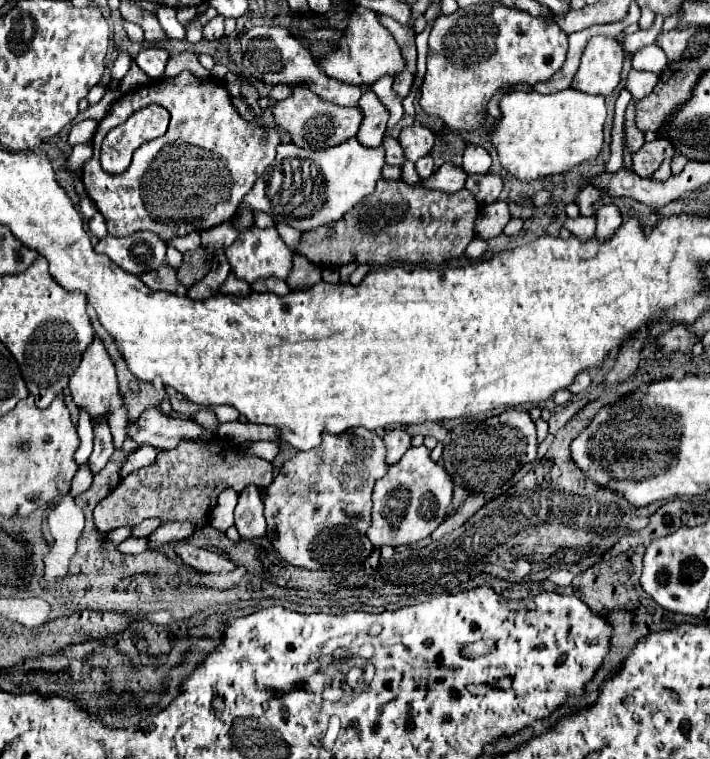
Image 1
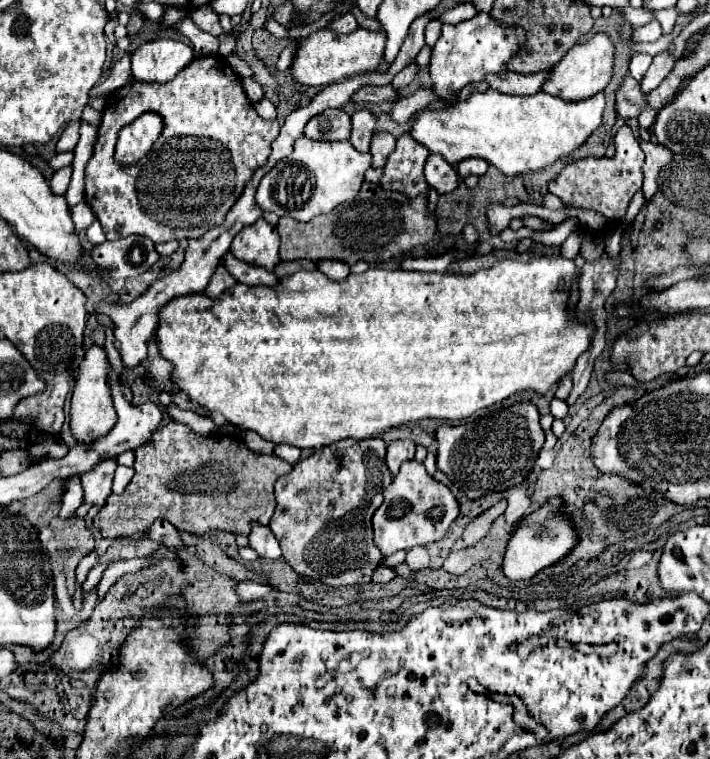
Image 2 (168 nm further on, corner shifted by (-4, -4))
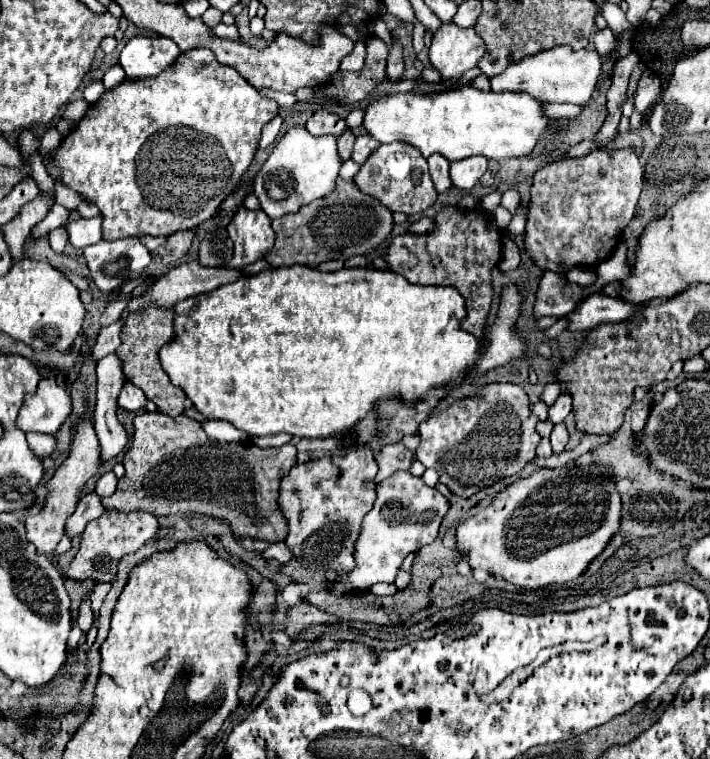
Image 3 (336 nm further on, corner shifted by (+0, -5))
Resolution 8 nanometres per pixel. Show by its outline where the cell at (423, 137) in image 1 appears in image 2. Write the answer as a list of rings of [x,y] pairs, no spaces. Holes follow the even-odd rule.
[[[402,134],[396,140],[392,156],[388,156],[378,186],[396,190],[406,198],[416,198],[420,194],[428,196],[430,186],[424,178],[424,162],[428,154],[426,146],[420,146],[420,142],[416,142],[410,134]]]

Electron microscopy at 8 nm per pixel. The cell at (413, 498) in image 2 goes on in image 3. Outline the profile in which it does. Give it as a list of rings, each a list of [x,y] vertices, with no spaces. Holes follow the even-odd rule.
[[[396,471],[390,479],[386,479],[384,483],[380,483],[376,487],[376,493],[378,493],[378,497],[374,501],[374,507],[364,517],[360,539],[356,541],[356,569],[350,575],[338,575],[334,579],[334,583],[332,583],[332,593],[334,595],[344,595],[348,591],[364,593],[364,591],[368,591],[368,587],[372,583],[378,583],[378,581],[392,583],[400,565],[402,565],[402,561],[404,561],[404,557],[408,553],[416,553],[420,547],[432,543],[438,537],[440,523],[450,509],[448,499],[438,489],[428,487],[420,477],[414,477],[410,471]]]

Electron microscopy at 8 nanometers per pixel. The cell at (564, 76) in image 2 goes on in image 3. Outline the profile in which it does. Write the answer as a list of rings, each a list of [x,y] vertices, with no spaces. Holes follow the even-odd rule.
[[[558,45],[548,51],[540,51],[530,59],[522,59],[512,63],[502,75],[490,77],[492,91],[516,91],[516,93],[530,93],[532,97],[540,99],[542,103],[574,103],[584,105],[590,101],[592,89],[596,85],[600,73],[600,53],[596,49],[580,49],[574,51],[568,45]]]

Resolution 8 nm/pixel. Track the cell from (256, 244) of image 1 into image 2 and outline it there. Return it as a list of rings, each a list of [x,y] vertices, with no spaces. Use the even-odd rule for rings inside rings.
[[[260,218],[260,222],[246,226],[232,240],[230,252],[238,260],[250,262],[254,266],[262,266],[266,270],[274,270],[274,266],[280,262],[278,246],[280,246],[280,236],[278,236],[276,226],[272,226],[264,218]]]

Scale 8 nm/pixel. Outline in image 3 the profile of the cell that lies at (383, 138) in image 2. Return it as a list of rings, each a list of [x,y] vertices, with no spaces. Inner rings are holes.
[[[360,135],[360,137],[356,139],[352,159],[354,159],[358,165],[364,165],[366,159],[376,151],[376,147],[380,147],[380,141],[376,141],[372,135]]]

